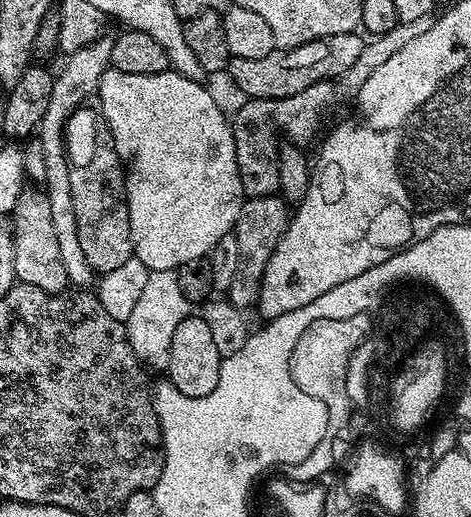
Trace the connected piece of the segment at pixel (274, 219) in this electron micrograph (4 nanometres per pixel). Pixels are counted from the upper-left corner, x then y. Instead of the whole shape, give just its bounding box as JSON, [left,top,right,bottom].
[227,194,290,309]

